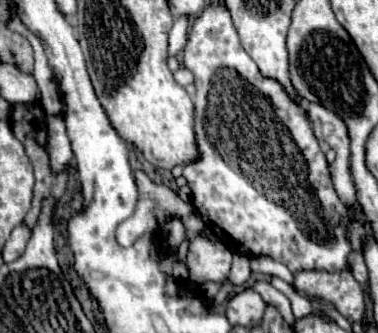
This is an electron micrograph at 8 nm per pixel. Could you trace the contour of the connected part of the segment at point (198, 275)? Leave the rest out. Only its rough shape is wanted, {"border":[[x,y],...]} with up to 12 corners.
{"border":[[204,236],[190,240],[188,278],[224,282],[232,252]]}

